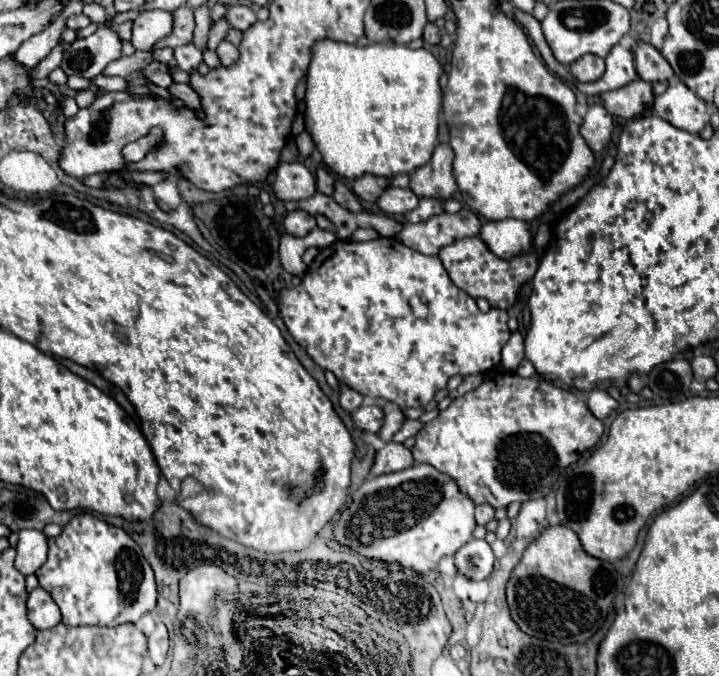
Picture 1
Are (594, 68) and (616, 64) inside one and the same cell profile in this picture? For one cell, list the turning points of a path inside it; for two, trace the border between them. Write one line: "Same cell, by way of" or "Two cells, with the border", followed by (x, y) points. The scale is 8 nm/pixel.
Two cells, with the border (574, 80), (580, 81), (581, 83), (598, 81), (603, 76), (603, 73), (605, 73), (606, 63), (604, 58)

